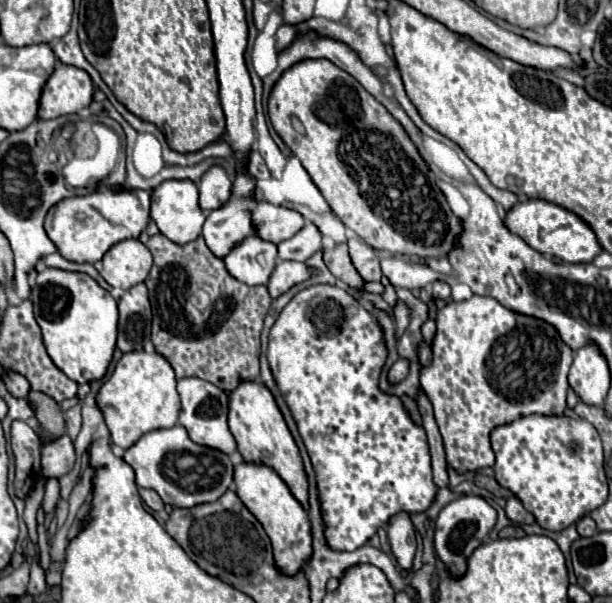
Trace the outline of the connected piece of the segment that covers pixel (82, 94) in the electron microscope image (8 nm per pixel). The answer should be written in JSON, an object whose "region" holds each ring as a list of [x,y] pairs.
{"region":[[[56,63],[56,69],[40,95],[38,119],[54,119],[76,113],[92,103],[92,95],[94,85],[86,71]]]}

